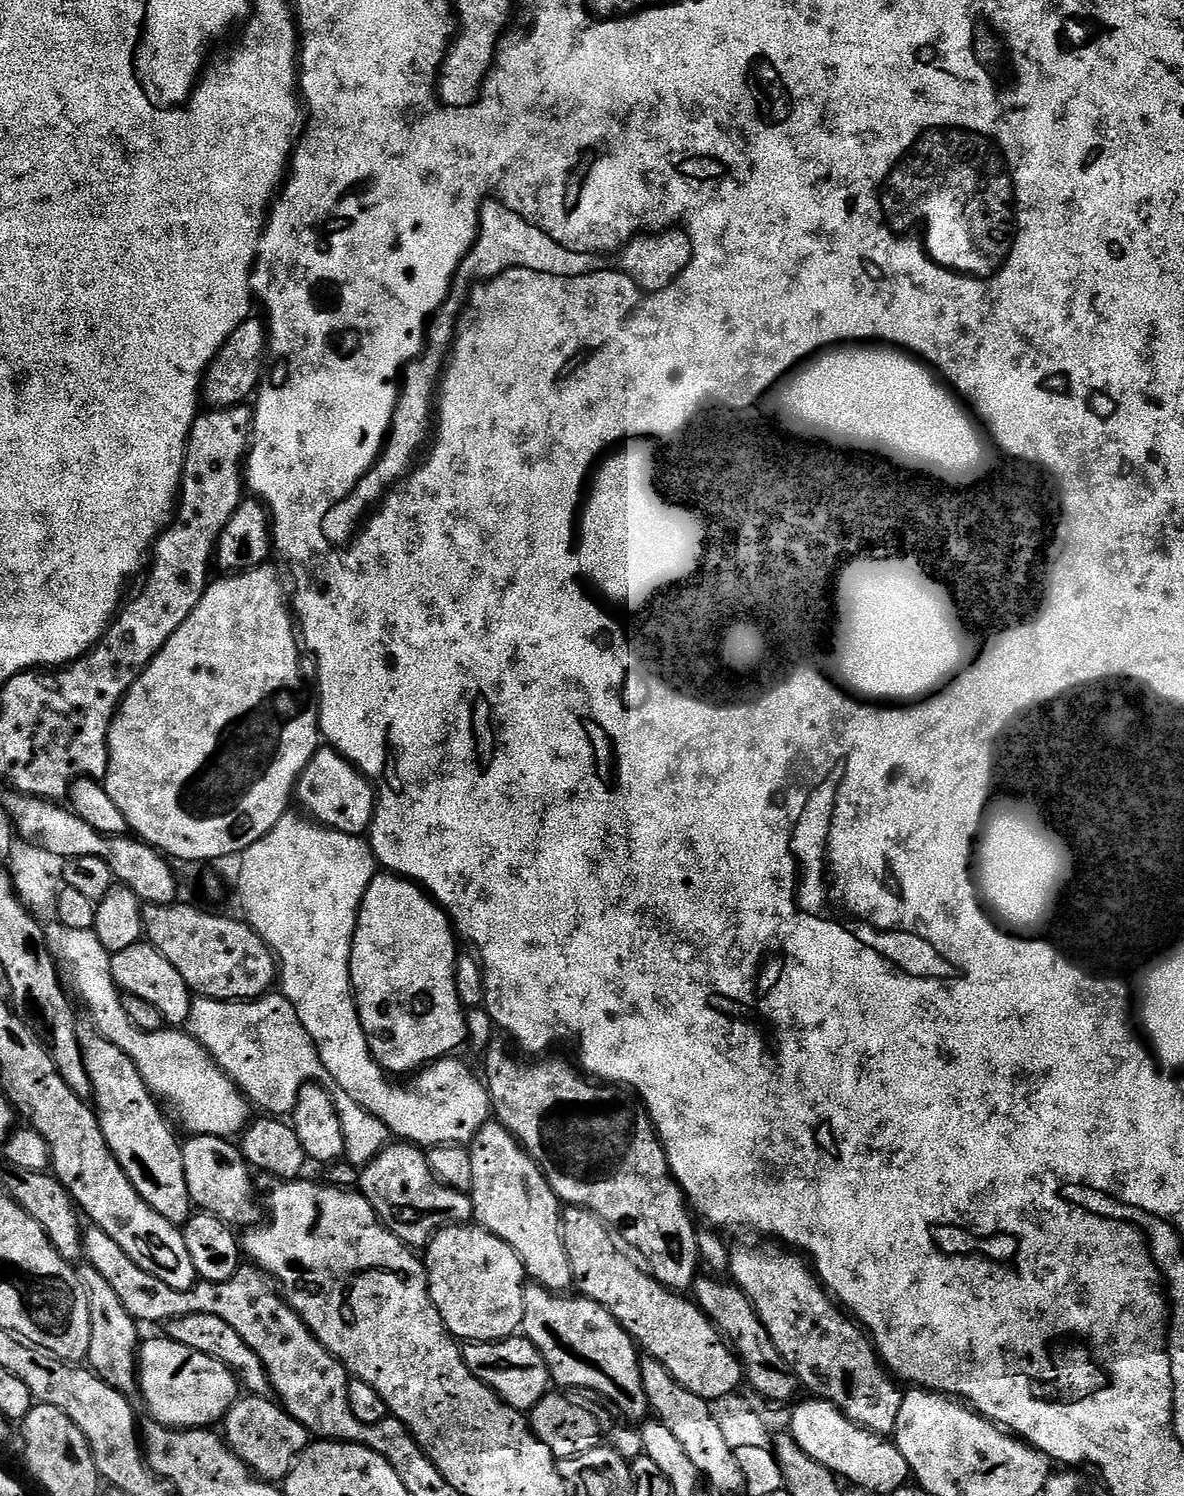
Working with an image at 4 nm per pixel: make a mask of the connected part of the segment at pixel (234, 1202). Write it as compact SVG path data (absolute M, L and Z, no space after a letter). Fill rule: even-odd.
M192 1136L188 1141L183 1141L182 1147L186 1186L197 1209L212 1212L219 1220L233 1226L254 1226L261 1221L262 1208L256 1205L256 1196L252 1193L253 1173L243 1152L231 1139L222 1136Z

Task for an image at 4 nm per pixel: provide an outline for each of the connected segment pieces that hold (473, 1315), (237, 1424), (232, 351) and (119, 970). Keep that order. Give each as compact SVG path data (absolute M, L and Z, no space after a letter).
M471 1223L441 1229L426 1246L428 1293L440 1311L442 1322L460 1342L506 1340L521 1331L524 1322L526 1273L518 1254L502 1238Z
M244 1394L237 1399L222 1421L223 1439L261 1480L287 1480L301 1454L308 1449L310 1433L275 1399Z
M249 318L238 326L204 373L202 400L209 409L238 408L247 405L255 397L266 372L266 353L270 348L269 329L263 319L256 319Z
M141 942L134 946L126 946L126 950L121 952L111 953L111 957L112 977L121 993L129 992L150 1002L150 1006L155 1006L158 1014L162 1014L165 1025L187 1025L194 993L186 986L182 974L178 974L178 970L174 970L174 966L170 966L166 958L162 958L157 948L147 942Z

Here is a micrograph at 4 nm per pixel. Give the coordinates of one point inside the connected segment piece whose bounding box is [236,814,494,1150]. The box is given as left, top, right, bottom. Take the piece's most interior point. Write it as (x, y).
(301, 885)

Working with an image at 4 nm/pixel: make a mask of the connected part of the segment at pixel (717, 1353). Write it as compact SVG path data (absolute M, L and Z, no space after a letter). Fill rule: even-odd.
M565 1207L562 1223L564 1249L570 1258L572 1282L579 1295L598 1302L598 1306L607 1310L637 1345L647 1355L662 1362L662 1366L666 1366L666 1370L670 1370L672 1377L686 1386L690 1394L698 1394L698 1398L715 1402L733 1395L739 1389L736 1387L745 1379L744 1366L716 1325L696 1303L687 1295L661 1286L621 1247L618 1240L616 1245L609 1225L590 1209Z

